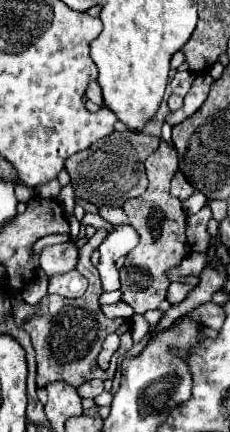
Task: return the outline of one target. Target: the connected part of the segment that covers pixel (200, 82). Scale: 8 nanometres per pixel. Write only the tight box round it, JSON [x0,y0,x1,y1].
[166,74,212,126]

